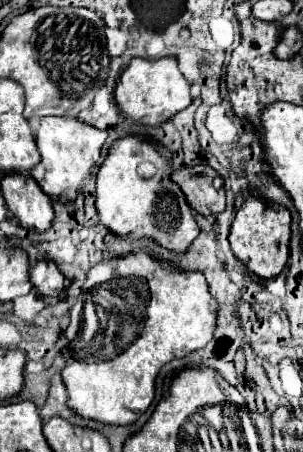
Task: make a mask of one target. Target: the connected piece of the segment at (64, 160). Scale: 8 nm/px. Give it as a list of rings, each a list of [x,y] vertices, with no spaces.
[[[42,117],[36,131],[42,161],[30,171],[30,175],[40,183],[46,195],[62,201],[76,199],[86,173],[90,173],[100,159],[100,149],[106,141],[106,135],[106,131],[96,129],[76,117]]]

